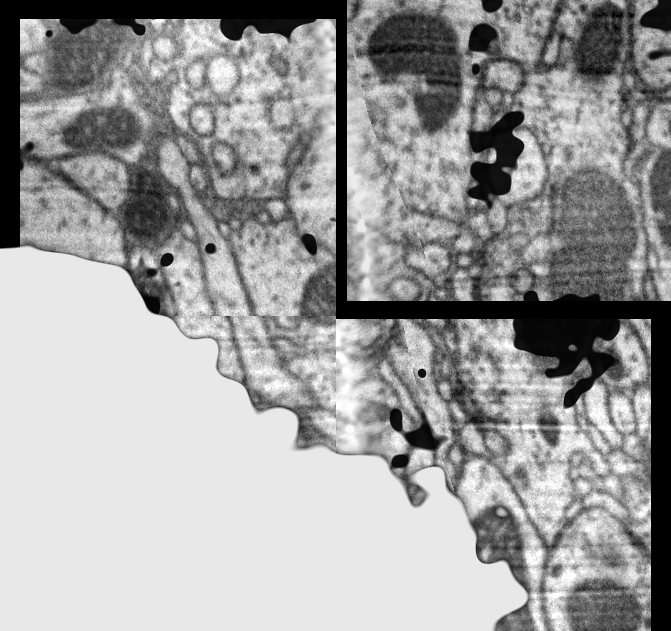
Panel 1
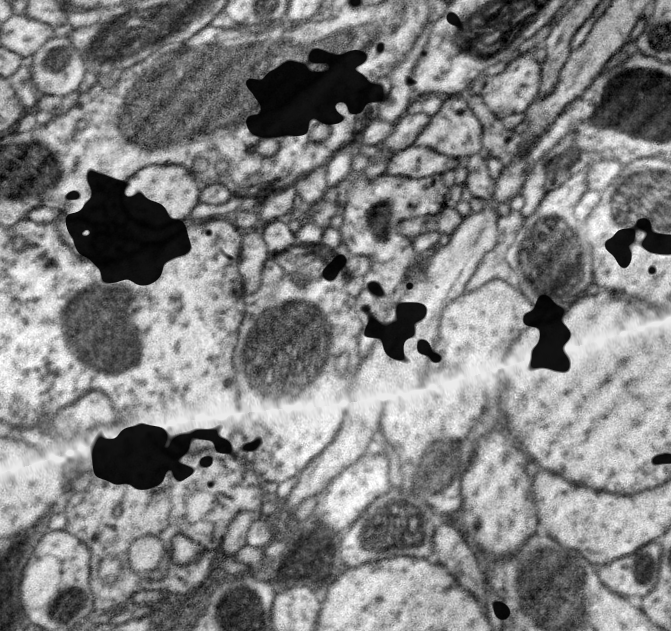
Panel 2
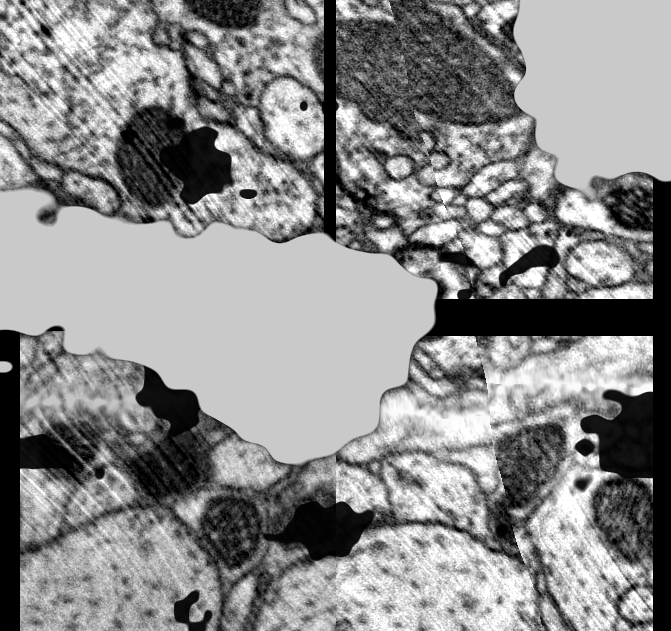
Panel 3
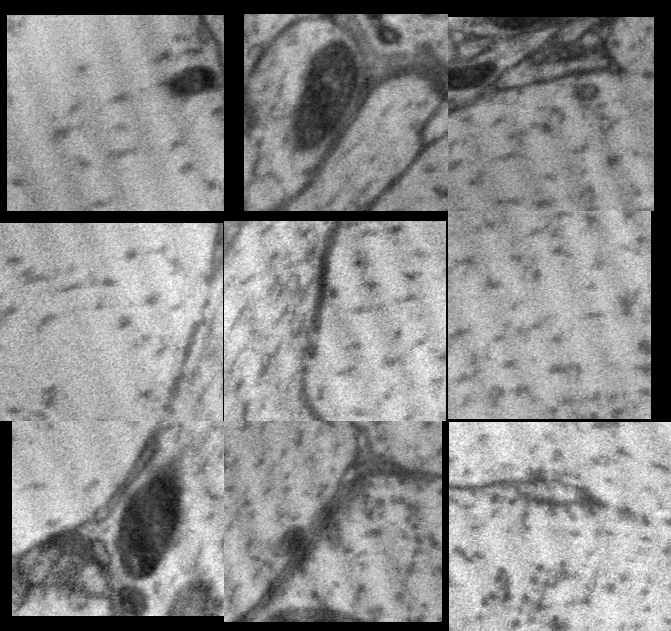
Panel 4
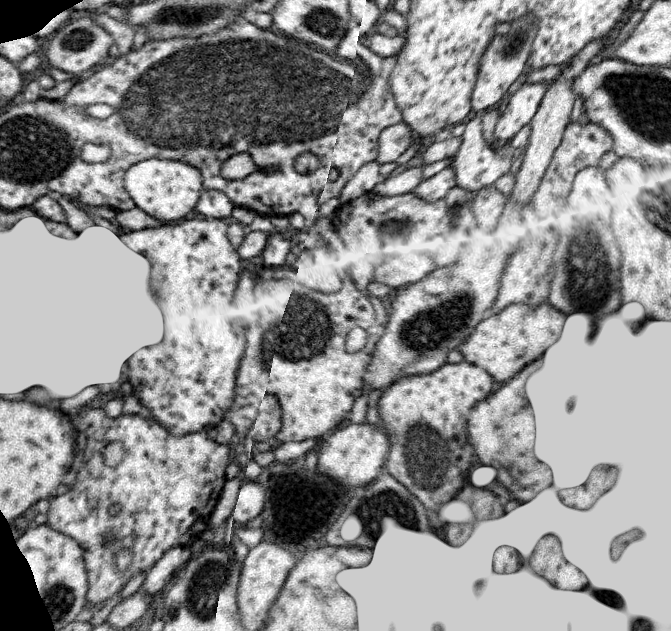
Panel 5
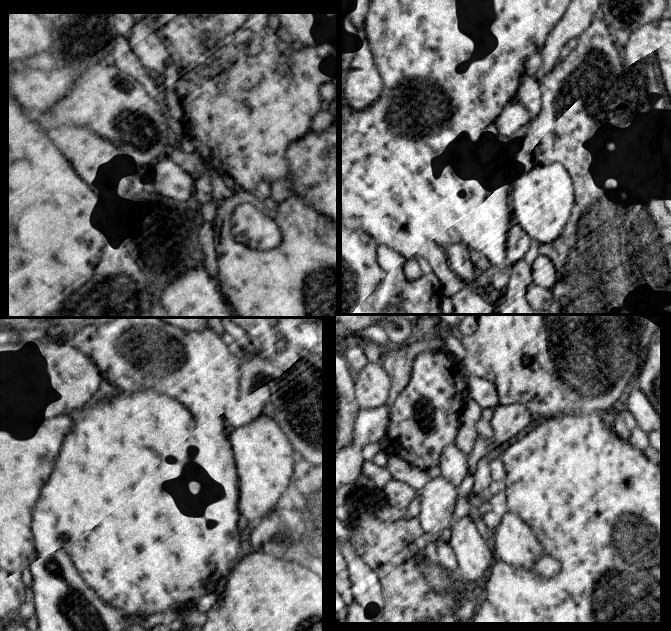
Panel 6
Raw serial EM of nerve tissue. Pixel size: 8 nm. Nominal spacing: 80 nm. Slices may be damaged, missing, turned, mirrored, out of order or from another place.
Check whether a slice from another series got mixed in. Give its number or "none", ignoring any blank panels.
4

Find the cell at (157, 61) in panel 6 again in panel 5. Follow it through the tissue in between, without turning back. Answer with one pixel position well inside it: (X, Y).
(126, 612)

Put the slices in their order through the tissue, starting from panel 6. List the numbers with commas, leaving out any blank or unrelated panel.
6, 5, 3, 2, 1

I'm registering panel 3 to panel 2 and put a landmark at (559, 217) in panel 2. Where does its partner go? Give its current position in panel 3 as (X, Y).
(560, 444)

